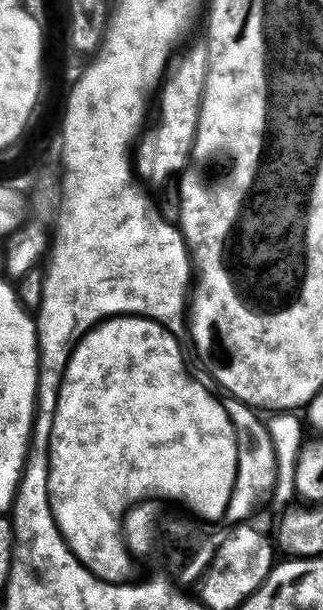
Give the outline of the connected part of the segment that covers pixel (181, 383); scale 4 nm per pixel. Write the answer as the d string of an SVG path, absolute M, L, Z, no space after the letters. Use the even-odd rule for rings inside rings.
M115 321L115 325L107 325L107 329L95 326L71 354L71 361L65 371L65 379L61 387L61 395L57 403L57 419L53 423L51 436L51 466L49 467L49 491L51 492L51 510L55 516L57 527L67 541L67 546L73 555L98 581L108 581L110 585L123 585L123 577L128 577L129 566L123 553L127 547L119 545L119 528L123 525L125 515L123 505L131 501L131 497L145 495L151 497L155 493L171 493L171 497L183 497L187 505L195 505L199 513L207 513L212 523L218 523L228 516L227 509L233 499L234 487L238 479L238 449L237 435L234 424L226 413L222 400L214 397L202 380L191 385L184 377L189 365L179 365L179 357L185 352L184 346L179 345L180 338L173 333L163 333L163 329L155 329L155 325L143 325L143 321Z

